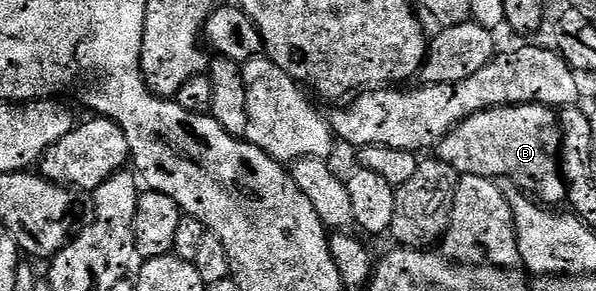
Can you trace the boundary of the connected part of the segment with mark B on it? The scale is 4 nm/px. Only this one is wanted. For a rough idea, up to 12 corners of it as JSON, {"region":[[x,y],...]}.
{"region":[[551,107],[468,116],[436,147],[461,176],[530,181],[566,199]]}

